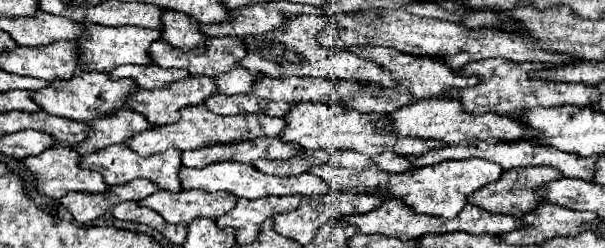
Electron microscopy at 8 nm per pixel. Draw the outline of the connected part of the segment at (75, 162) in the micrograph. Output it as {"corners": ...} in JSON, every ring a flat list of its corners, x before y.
{"corners":[[64,144,64,146,52,146,52,148,44,150,38,156,30,156,22,164,24,164,24,168,28,172,32,172,36,176,38,192,42,192,42,194,46,194,50,198,62,198,68,192,86,192,86,194,102,194,102,192,106,192,110,186,102,180,102,174,82,168,80,160,82,160,82,156,78,152,74,152,74,146]]}

